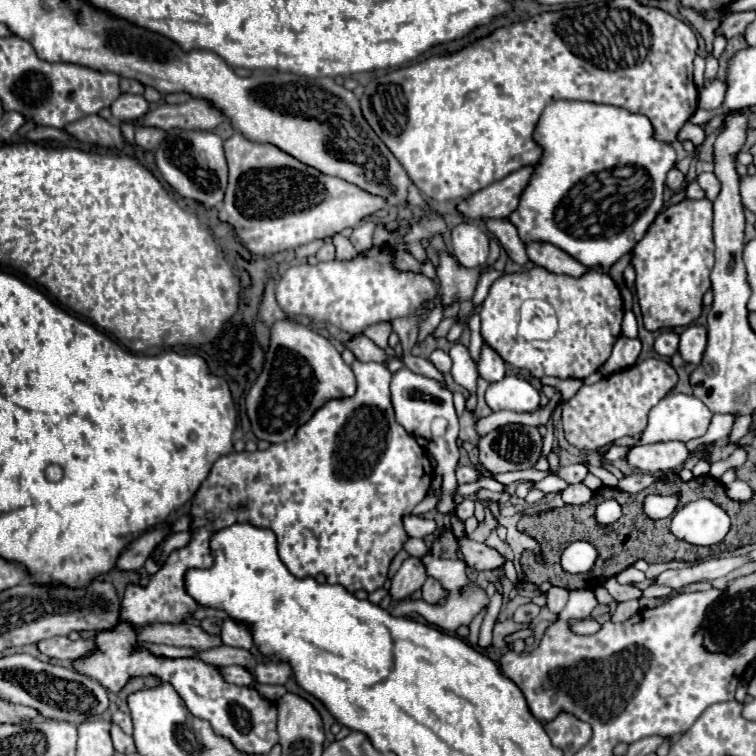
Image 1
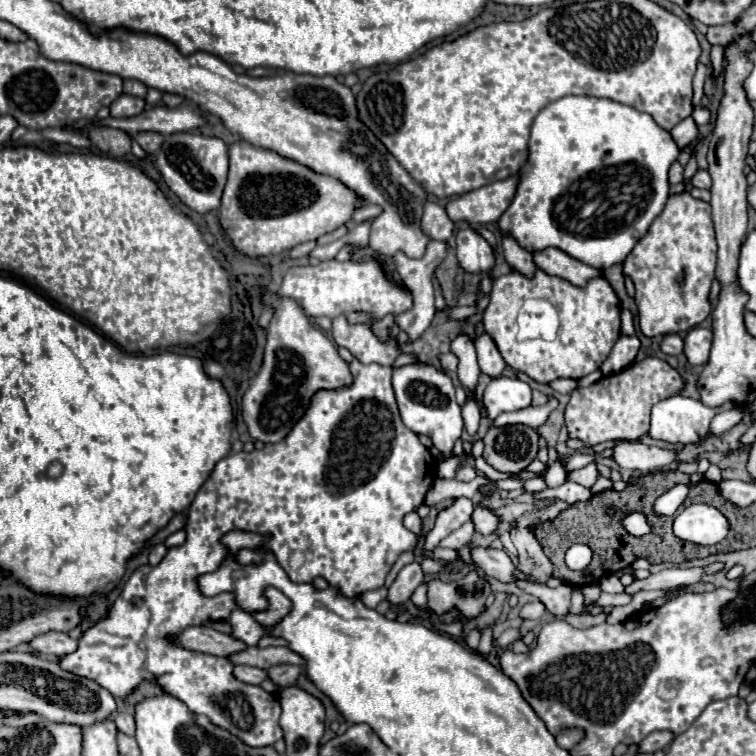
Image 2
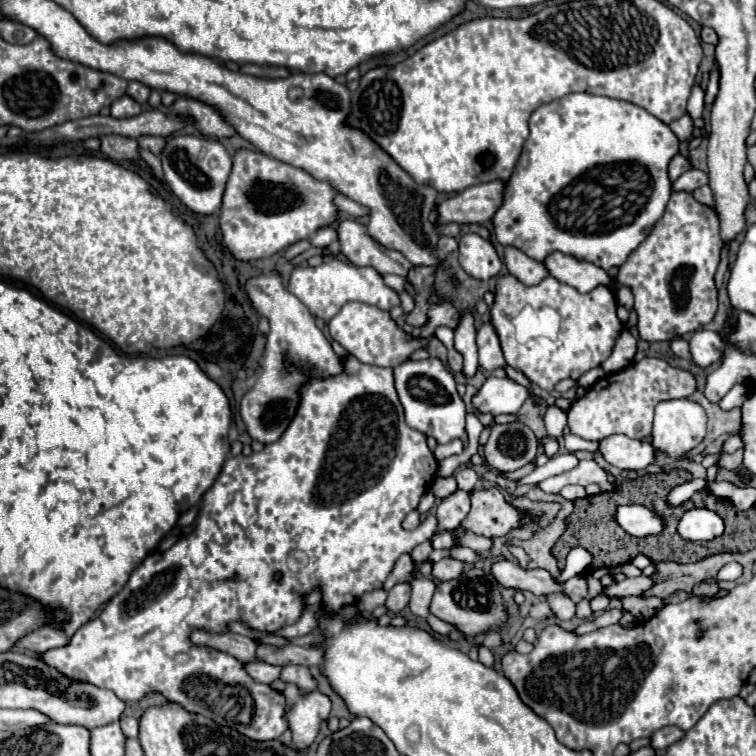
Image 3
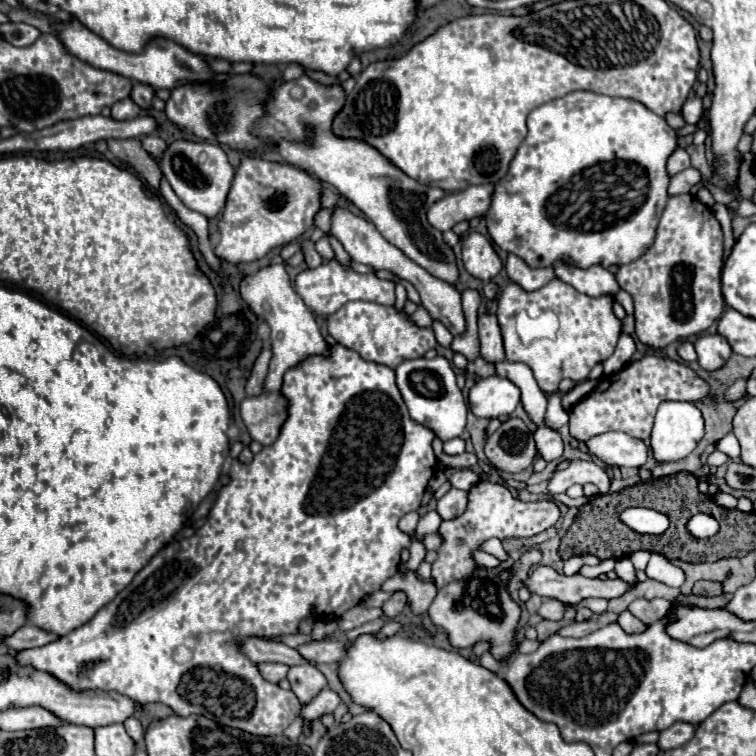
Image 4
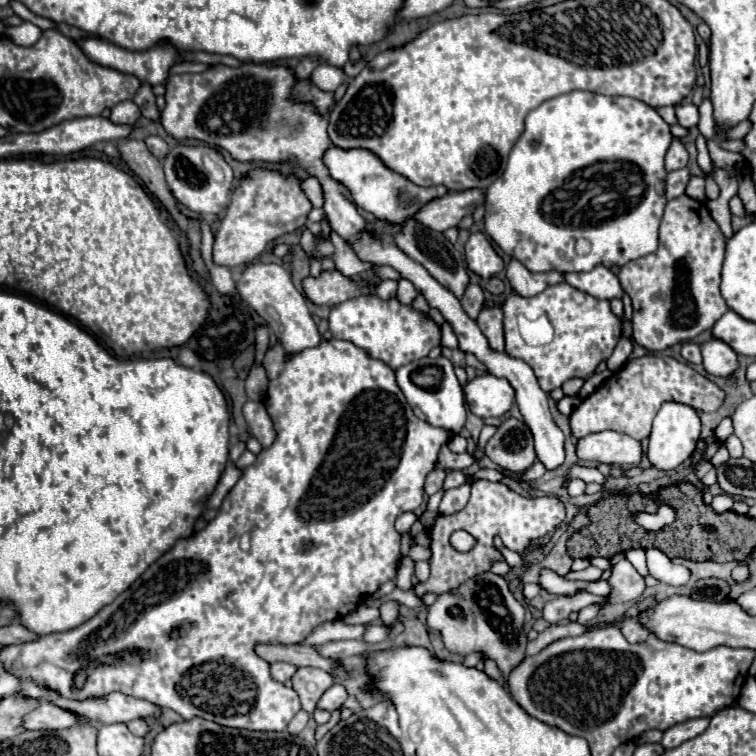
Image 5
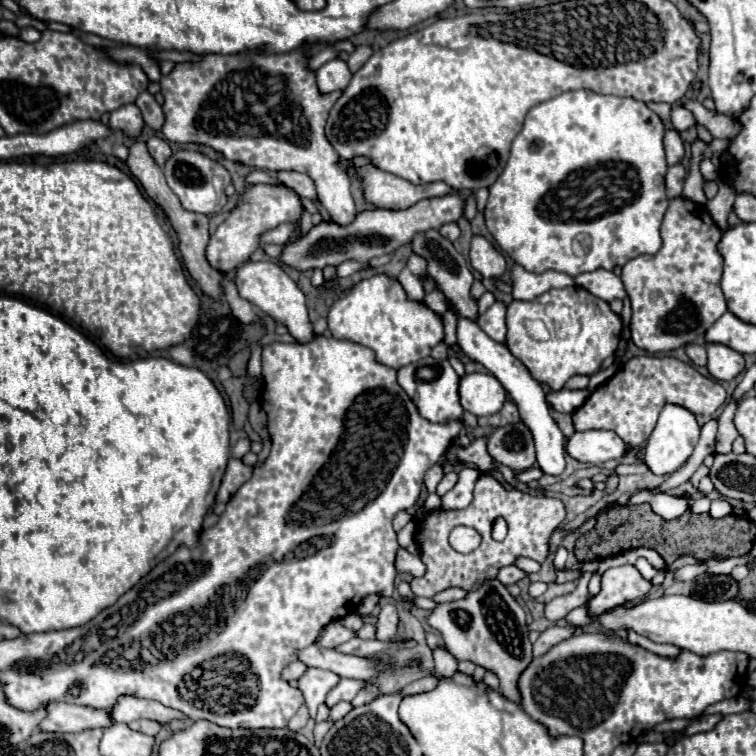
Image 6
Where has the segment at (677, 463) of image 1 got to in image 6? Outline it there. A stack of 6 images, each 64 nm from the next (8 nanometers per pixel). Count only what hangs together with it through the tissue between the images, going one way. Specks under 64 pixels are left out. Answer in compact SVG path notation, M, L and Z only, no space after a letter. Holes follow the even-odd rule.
M588 430L574 432L564 442L564 452L572 458L588 464L602 464L608 460L622 458L626 454L626 446L618 434L608 430Z

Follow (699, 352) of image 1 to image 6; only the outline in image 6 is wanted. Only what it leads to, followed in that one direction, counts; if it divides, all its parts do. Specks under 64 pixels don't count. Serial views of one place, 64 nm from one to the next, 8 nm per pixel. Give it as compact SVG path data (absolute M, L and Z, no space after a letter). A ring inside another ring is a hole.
M706 344L708 352L708 372L716 380L734 380L742 370L746 370L744 354L722 346L722 344Z

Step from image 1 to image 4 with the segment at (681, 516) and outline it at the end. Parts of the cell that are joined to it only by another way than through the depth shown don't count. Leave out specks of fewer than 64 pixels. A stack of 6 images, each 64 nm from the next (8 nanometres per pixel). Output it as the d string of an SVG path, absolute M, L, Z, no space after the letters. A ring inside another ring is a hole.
M696 514L688 522L688 530L696 538L710 538L710 536L714 536L718 532L718 528L720 528L718 522L708 514Z

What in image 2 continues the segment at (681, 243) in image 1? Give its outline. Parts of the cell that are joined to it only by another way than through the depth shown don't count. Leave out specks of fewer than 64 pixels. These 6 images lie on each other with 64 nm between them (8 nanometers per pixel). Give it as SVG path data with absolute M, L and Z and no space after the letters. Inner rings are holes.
M688 192L672 194L666 202L664 212L652 222L648 234L634 246L634 250L622 264L624 276L630 276L636 286L634 302L638 306L638 322L644 336L656 338L668 334L682 334L696 328L710 316L712 312L710 286L716 270L716 256L718 256L718 244L716 244L710 204L692 198Z

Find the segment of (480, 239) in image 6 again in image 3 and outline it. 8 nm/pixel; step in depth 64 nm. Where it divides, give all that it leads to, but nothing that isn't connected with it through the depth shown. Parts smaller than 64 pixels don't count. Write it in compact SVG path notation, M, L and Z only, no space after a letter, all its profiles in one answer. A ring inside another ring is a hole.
M468 232L460 236L458 250L460 250L460 264L470 276L478 280L488 280L488 278L498 276L502 262L494 246L480 234Z

